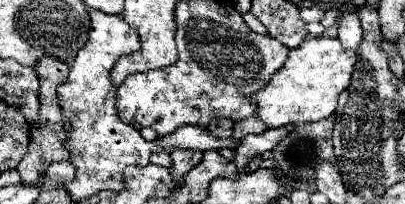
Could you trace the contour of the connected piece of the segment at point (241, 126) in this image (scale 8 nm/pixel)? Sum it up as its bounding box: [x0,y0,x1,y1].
[232,115,268,139]

